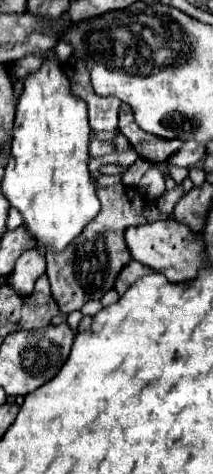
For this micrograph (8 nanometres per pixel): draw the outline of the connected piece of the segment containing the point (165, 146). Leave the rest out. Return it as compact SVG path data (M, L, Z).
M121 103L121 111L119 111L119 131L129 139L129 143L133 145L133 149L137 151L137 155L145 161L151 163L163 163L167 161L177 149L177 141L165 141L157 135L149 135L145 133L133 119L133 111L127 103Z

